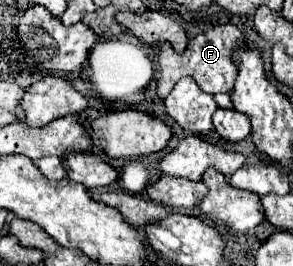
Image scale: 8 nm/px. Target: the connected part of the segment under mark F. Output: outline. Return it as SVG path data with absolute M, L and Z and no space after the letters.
M220 24L220 26L212 26L206 32L198 34L196 38L192 38L186 46L186 50L182 54L174 52L174 48L166 42L160 46L160 54L158 54L158 64L160 64L160 74L158 74L158 88L156 94L160 98L166 98L168 92L174 88L174 84L184 78L184 76L192 76L196 80L196 84L210 94L218 94L218 92L232 92L234 88L234 80L238 74L238 66L234 62L234 52L238 48L248 48L248 40L244 38L244 34L234 26L234 24Z

